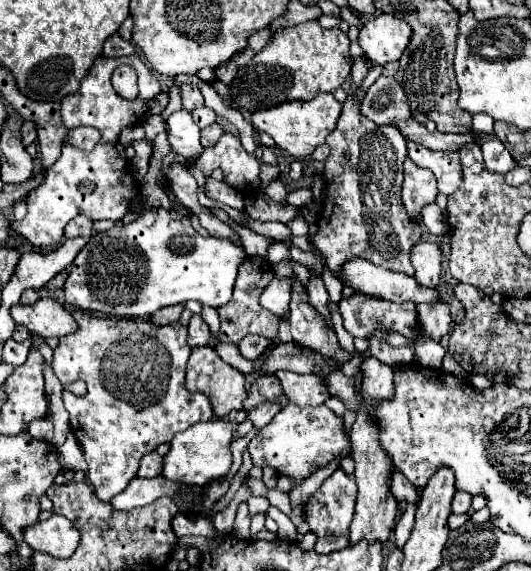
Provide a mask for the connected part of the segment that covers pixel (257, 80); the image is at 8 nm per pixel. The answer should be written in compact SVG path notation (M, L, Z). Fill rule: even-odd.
M305 21L277 31L273 41L261 49L251 63L241 67L229 89L239 91L233 101L241 111L277 107L293 99L313 99L319 93L333 93L351 73L349 37L339 27L323 29L317 21Z

